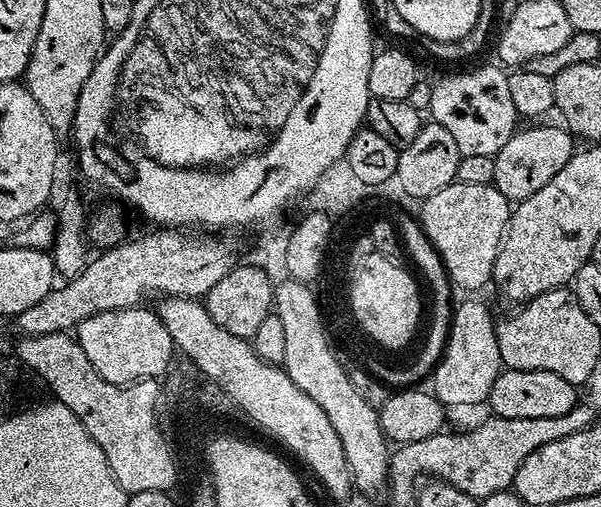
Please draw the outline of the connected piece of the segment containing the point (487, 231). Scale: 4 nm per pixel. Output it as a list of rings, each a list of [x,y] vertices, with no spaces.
[[[451,181],[419,202],[418,220],[442,259],[448,280],[460,289],[480,289],[492,281],[494,259],[508,227],[510,203],[493,184]]]

